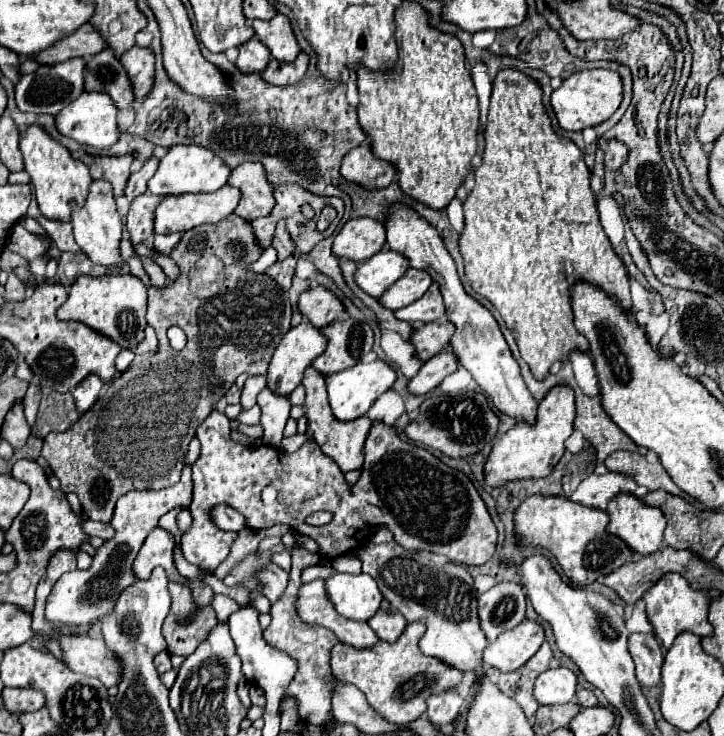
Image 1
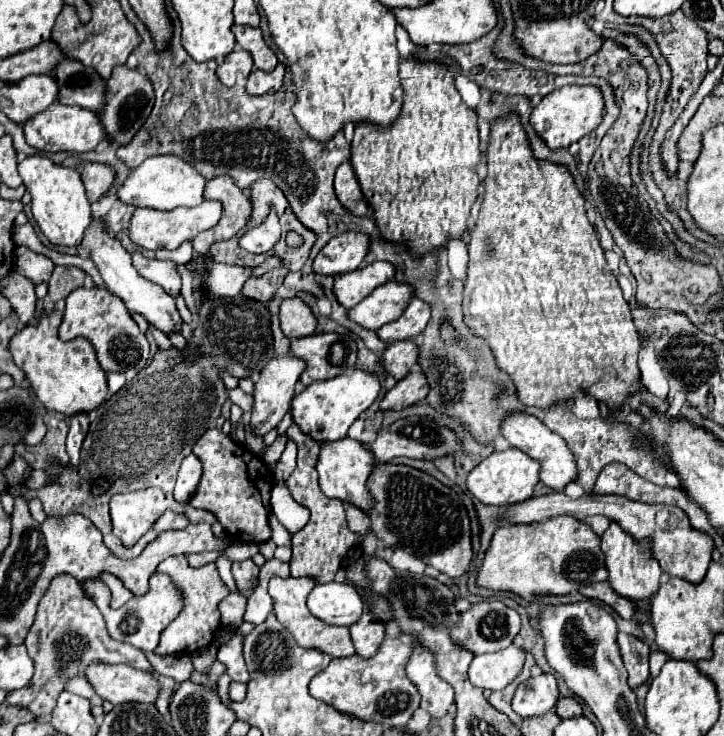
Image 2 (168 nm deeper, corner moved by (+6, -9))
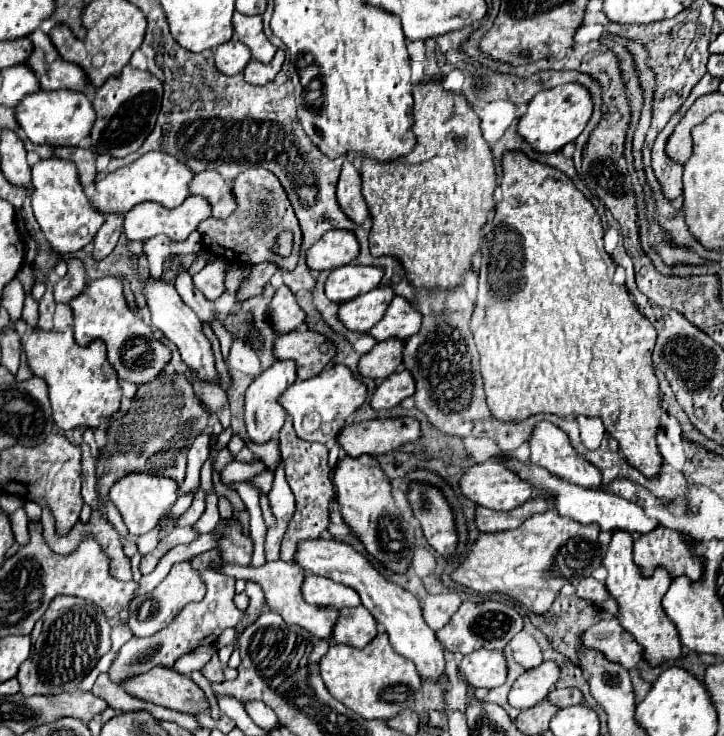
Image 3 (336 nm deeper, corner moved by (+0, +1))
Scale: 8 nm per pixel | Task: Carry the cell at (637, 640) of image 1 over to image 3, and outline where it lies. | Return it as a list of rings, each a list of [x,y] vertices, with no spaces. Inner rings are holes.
[[[604,618],[596,626],[588,628],[582,638],[584,646],[596,646],[604,650],[608,658],[620,662],[624,668],[636,668],[644,656],[644,648],[634,640],[634,636],[624,630],[616,618]]]

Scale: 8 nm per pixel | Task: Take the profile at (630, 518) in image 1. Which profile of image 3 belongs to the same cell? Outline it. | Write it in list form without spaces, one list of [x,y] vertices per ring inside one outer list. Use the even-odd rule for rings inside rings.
[[[614,530],[612,532],[612,540],[608,544],[608,550],[606,550],[602,564],[608,570],[606,588],[608,588],[610,596],[616,598],[616,602],[620,604],[620,616],[618,616],[620,624],[628,632],[632,632],[632,636],[644,646],[644,658],[652,666],[662,664],[664,660],[680,658],[682,656],[682,644],[678,640],[676,626],[664,614],[664,608],[660,604],[662,596],[670,588],[668,570],[658,566],[652,576],[644,576],[640,572],[640,566],[636,566],[636,562],[632,560],[632,534],[626,530]]]

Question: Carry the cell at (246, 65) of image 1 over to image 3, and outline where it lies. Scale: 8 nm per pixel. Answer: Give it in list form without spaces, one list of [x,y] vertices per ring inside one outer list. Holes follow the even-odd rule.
[[[230,40],[226,44],[220,44],[214,52],[216,68],[226,76],[234,76],[234,74],[242,72],[246,68],[246,64],[250,62],[250,58],[252,58],[252,54],[250,54],[248,46],[244,46],[240,40]]]

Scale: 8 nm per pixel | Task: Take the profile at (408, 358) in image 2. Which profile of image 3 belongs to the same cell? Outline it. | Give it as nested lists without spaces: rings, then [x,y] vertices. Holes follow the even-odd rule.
[[[388,338],[378,342],[368,354],[360,358],[360,374],[370,378],[386,378],[396,372],[404,358],[404,342],[396,338]]]

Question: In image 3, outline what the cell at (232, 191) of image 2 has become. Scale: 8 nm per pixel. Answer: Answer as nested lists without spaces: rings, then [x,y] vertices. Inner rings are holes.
[[[204,170],[196,174],[190,186],[190,194],[206,196],[212,202],[212,216],[218,220],[226,220],[236,210],[232,186],[216,170]]]

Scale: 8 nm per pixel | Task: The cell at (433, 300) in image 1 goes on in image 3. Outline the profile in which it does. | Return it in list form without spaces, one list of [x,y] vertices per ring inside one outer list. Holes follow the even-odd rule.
[[[394,296],[384,318],[370,330],[370,334],[378,342],[392,338],[392,336],[406,340],[412,334],[416,334],[420,328],[422,328],[422,314],[416,308],[416,304],[412,304],[404,296]]]

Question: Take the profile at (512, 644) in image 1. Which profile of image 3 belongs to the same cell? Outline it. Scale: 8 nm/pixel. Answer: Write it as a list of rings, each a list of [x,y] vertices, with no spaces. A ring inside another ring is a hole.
[[[486,648],[464,656],[460,670],[466,676],[466,682],[474,688],[496,688],[506,680],[508,674],[504,652]]]

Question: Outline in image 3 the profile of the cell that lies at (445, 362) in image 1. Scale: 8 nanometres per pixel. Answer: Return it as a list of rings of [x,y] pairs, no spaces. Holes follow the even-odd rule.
[[[408,370],[396,372],[388,376],[374,392],[372,396],[372,408],[374,410],[390,410],[398,406],[404,398],[412,396],[416,392],[416,380]]]

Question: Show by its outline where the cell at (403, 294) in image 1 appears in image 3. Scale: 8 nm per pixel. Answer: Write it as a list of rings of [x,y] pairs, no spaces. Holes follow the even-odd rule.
[[[378,286],[368,294],[362,294],[354,300],[340,304],[338,318],[346,324],[346,328],[356,332],[368,332],[380,316],[384,316],[394,298],[394,290],[390,286]]]

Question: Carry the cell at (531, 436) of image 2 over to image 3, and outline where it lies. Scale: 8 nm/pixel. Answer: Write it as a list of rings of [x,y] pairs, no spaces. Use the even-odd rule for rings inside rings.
[[[540,420],[534,430],[532,430],[532,436],[528,440],[530,444],[530,460],[532,464],[540,466],[540,468],[546,468],[548,472],[552,472],[554,476],[566,480],[566,482],[572,482],[572,484],[578,484],[578,486],[584,486],[584,488],[592,488],[592,486],[600,486],[602,482],[602,476],[600,476],[600,470],[596,466],[592,466],[588,460],[580,458],[580,454],[570,446],[570,438],[564,434],[564,430],[560,430],[556,424],[548,422],[548,420]]]

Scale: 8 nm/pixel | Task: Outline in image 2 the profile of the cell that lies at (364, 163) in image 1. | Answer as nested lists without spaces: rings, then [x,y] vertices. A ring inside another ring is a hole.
[[[344,162],[338,166],[336,178],[334,178],[334,188],[336,188],[336,196],[338,196],[340,204],[346,210],[350,210],[354,216],[366,216],[368,214],[370,208],[362,196],[360,184],[356,180],[356,174],[354,174],[350,162]]]

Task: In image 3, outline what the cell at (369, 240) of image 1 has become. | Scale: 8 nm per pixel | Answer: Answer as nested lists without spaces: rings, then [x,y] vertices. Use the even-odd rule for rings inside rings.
[[[350,230],[326,232],[306,254],[310,270],[332,270],[354,262],[360,254],[360,242]]]

